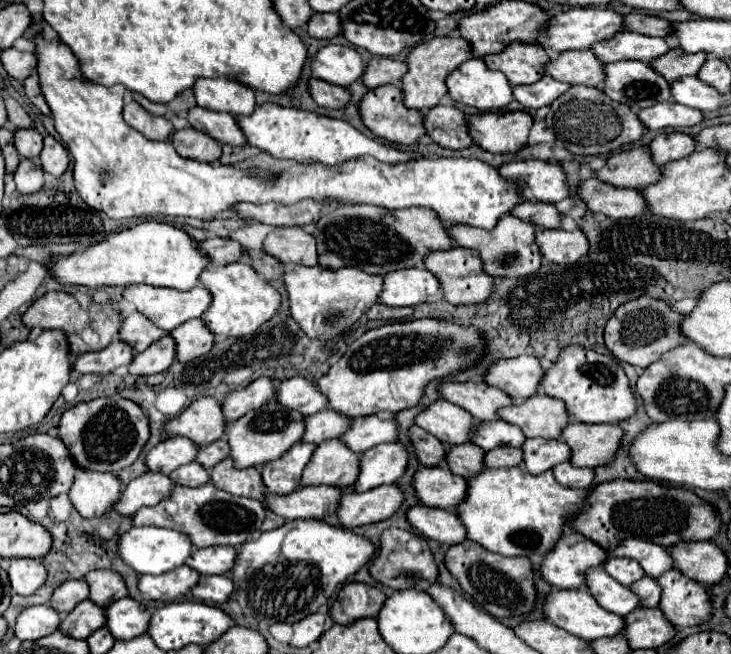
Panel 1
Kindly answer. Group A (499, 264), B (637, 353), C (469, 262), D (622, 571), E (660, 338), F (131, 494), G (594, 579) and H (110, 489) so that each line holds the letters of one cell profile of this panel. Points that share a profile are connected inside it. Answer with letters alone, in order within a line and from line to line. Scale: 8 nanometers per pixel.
A
B E
C
D
F
G
H

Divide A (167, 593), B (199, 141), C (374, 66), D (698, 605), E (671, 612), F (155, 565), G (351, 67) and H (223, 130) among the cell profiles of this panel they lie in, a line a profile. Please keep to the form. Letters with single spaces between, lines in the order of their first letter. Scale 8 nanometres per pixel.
A
B
C
D E
F
G
H

